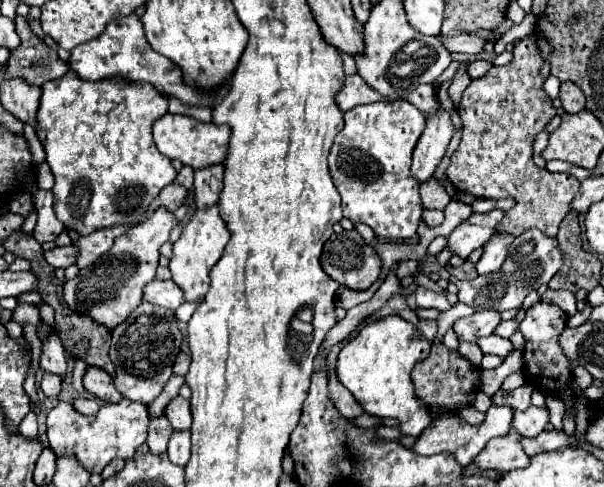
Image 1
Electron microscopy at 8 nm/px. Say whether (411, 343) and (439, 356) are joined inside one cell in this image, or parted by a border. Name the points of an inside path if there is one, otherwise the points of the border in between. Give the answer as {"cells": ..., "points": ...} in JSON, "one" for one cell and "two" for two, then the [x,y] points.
{"cells":"two","points":[[433,344],[428,357],[414,367],[412,381],[416,388],[416,395],[422,401],[425,401],[436,415]]}

